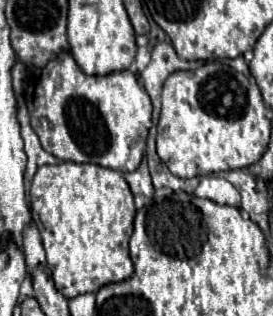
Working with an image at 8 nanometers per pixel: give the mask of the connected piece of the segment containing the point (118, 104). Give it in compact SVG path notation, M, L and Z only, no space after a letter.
M63 50L41 68L28 109L43 150L59 160L91 162L111 170L133 172L143 158L153 108L145 88L131 70L89 76L77 66L73 54Z

